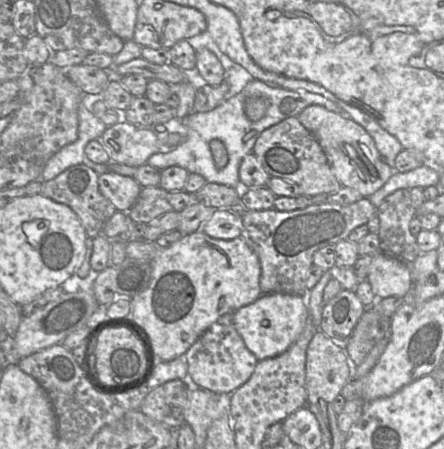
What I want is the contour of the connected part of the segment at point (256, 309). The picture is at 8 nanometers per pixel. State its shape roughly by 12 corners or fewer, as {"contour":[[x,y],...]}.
{"contour":[[262,294],[232,313],[259,360],[286,351],[308,318],[306,295]]}

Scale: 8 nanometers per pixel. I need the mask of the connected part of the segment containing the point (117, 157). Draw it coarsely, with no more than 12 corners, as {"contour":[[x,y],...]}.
{"contour":[[117,122],[99,139],[112,162],[139,167],[159,152],[152,127]]}

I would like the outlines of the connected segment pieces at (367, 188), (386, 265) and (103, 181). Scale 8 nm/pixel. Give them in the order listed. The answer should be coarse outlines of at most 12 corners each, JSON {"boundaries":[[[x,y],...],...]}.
{"boundaries":[[[318,105],[297,119],[339,183],[371,196],[393,174],[372,137]],[[373,254],[367,281],[377,299],[405,297],[410,264]],[[99,175],[99,190],[117,211],[128,212],[142,187],[130,176]]]}

